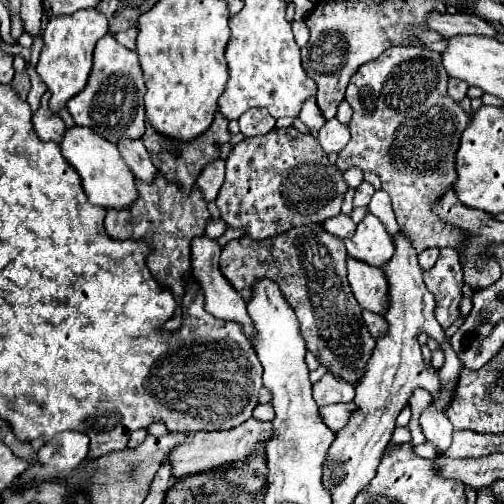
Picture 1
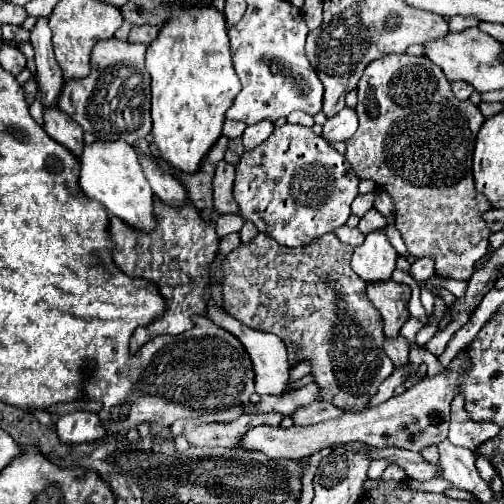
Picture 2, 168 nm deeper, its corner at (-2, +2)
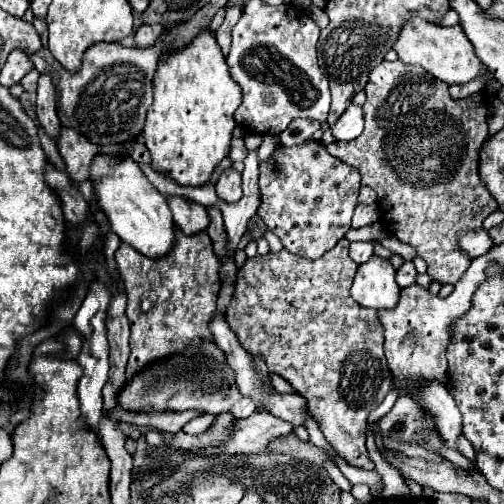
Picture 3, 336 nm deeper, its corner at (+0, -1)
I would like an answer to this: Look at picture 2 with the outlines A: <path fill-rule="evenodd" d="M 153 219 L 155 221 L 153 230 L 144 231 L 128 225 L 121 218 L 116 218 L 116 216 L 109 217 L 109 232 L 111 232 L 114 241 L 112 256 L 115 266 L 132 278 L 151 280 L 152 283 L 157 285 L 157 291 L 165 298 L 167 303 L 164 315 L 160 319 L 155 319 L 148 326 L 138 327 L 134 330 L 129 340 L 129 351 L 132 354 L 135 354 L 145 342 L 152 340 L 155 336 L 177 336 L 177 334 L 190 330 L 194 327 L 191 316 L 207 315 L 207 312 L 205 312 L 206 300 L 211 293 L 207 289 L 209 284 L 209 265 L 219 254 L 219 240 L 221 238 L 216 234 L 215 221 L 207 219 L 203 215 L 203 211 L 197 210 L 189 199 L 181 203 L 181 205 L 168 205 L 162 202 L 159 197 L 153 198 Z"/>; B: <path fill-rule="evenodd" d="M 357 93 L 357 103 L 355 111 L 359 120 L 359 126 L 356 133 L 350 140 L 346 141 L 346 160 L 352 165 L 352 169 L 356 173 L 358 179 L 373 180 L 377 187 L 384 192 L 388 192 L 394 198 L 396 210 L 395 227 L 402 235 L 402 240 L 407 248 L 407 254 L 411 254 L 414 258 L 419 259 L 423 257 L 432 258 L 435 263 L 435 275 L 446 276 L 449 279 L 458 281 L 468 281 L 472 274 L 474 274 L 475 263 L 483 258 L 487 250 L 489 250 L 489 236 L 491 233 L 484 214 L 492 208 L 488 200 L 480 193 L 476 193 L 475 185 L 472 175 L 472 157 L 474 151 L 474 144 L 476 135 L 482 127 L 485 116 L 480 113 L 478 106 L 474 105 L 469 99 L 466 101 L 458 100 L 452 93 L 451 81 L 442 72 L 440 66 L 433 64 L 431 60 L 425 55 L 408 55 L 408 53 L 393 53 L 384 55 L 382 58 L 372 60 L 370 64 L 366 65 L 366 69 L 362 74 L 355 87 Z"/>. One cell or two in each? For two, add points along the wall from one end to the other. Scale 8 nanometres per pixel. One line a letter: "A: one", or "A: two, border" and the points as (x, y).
A: one
B: one

